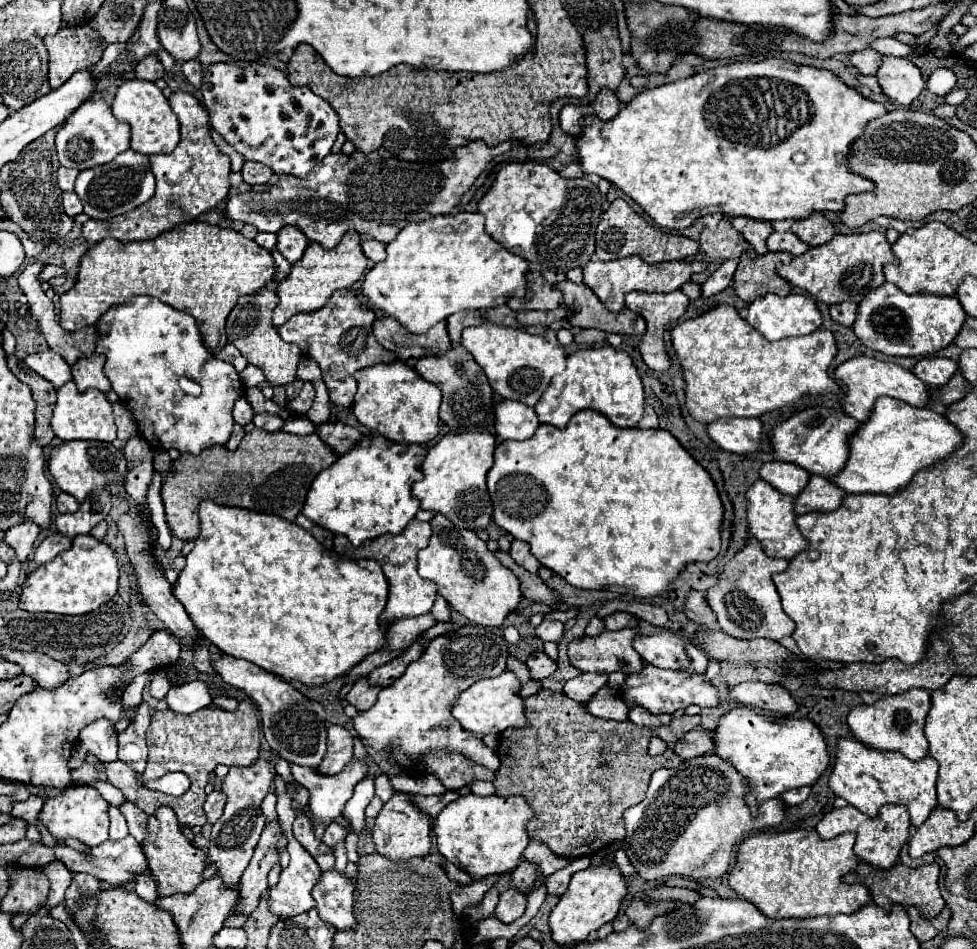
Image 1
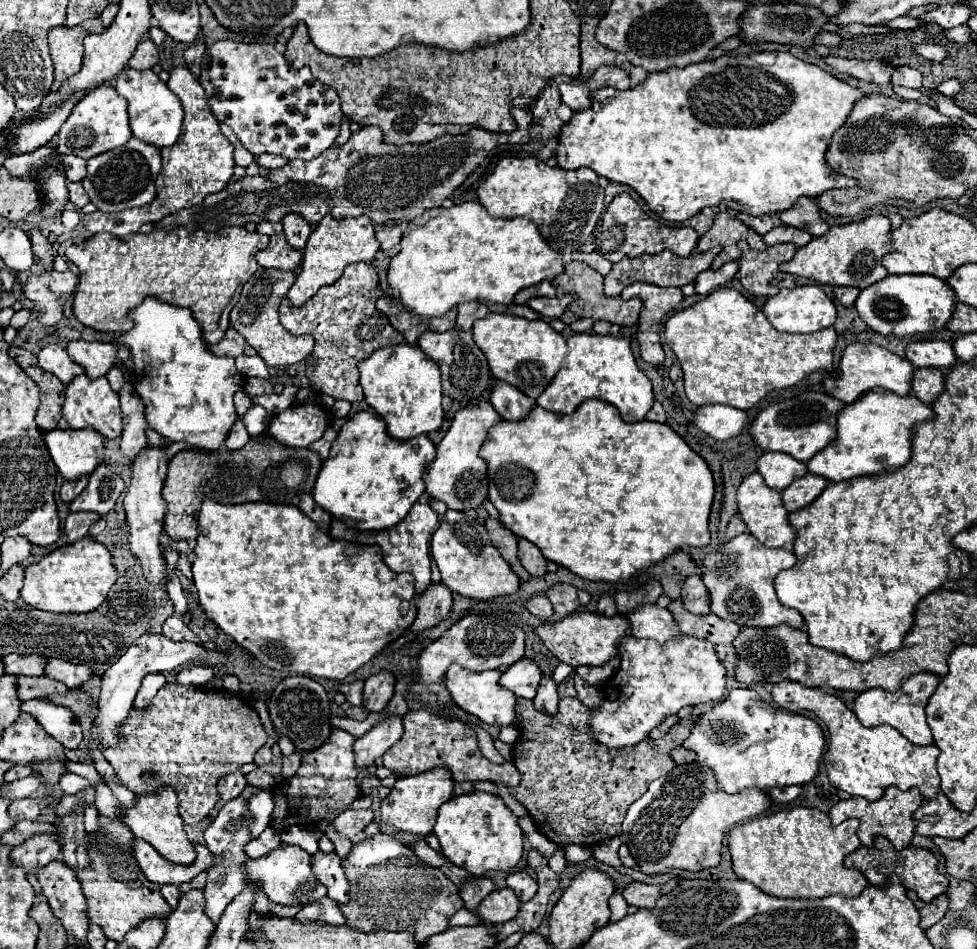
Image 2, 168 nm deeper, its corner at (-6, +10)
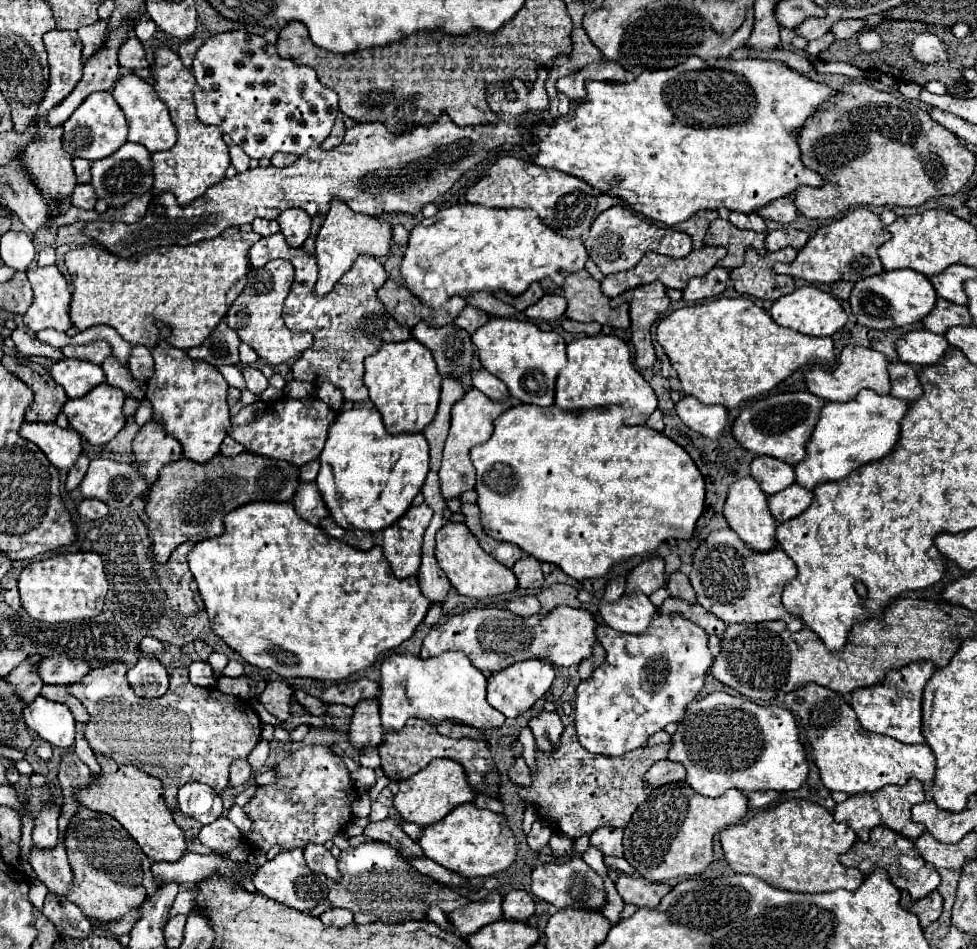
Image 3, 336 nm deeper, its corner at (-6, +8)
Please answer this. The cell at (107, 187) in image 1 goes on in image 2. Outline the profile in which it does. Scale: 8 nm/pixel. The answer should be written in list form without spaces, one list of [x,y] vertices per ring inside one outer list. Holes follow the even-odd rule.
[[[132,137],[126,145],[88,159],[88,177],[82,185],[100,211],[124,211],[148,205],[154,199],[154,181],[160,169],[160,149]]]

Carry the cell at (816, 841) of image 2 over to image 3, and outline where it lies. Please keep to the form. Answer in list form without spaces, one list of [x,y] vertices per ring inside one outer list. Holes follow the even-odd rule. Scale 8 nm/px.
[[[790,799],[758,811],[746,823],[742,821],[724,829],[720,841],[726,861],[736,873],[752,873],[784,891],[826,893],[840,887],[856,891],[864,881],[858,869],[844,867],[838,861],[856,843],[856,833],[848,823],[836,823],[824,807],[804,799]]]

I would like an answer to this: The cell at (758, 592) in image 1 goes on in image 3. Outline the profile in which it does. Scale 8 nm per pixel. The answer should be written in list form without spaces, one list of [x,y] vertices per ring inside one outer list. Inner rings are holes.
[[[720,529],[710,533],[696,549],[690,583],[698,595],[698,603],[724,623],[760,623],[780,619],[794,633],[804,625],[788,613],[780,601],[786,583],[794,577],[796,563],[780,547],[768,553],[750,551],[732,529]]]

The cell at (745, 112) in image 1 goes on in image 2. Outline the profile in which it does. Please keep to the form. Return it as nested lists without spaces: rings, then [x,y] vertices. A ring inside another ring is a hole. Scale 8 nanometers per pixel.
[[[758,53],[758,55],[724,55],[720,59],[712,59],[712,61],[702,61],[702,63],[692,63],[684,69],[664,69],[664,71],[654,71],[646,77],[646,81],[638,83],[632,89],[620,91],[614,87],[602,87],[596,89],[590,95],[592,105],[584,111],[576,111],[572,115],[572,119],[568,123],[562,125],[562,131],[558,135],[558,147],[556,147],[556,165],[560,169],[578,169],[578,167],[590,167],[594,169],[598,175],[606,177],[608,181],[614,183],[622,183],[632,187],[648,205],[650,211],[654,211],[658,217],[666,219],[666,221],[676,221],[682,223],[690,217],[694,217],[700,209],[708,207],[708,205],[722,205],[726,209],[734,209],[734,211],[744,211],[750,215],[766,215],[766,213],[780,213],[790,209],[798,197],[808,195],[808,197],[816,197],[824,191],[836,189],[836,187],[852,187],[856,181],[850,177],[840,177],[836,173],[832,173],[832,169],[828,169],[826,161],[824,161],[824,153],[828,149],[828,141],[832,139],[832,133],[846,121],[848,113],[852,111],[852,105],[862,97],[864,93],[856,87],[846,85],[844,81],[832,77],[830,73],[822,71],[816,65],[804,63],[800,59],[796,59],[790,53]]]

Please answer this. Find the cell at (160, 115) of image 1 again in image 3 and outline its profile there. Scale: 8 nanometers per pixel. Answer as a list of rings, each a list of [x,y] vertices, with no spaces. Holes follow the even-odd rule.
[[[128,73],[128,75],[120,77],[120,81],[114,85],[112,95],[128,119],[128,127],[130,127],[128,141],[144,145],[150,153],[166,151],[176,143],[176,127],[170,119],[170,111],[168,111],[166,103],[156,95],[156,91],[150,83],[146,83],[136,73]]]

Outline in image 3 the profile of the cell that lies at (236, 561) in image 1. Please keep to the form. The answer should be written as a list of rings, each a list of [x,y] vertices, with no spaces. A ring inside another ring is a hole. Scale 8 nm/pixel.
[[[256,501],[256,503],[246,503],[234,511],[230,511],[224,517],[226,531],[220,537],[210,537],[194,545],[194,549],[188,553],[188,565],[192,571],[194,581],[198,583],[198,591],[204,599],[206,613],[210,617],[210,625],[214,633],[234,651],[242,655],[242,659],[250,665],[256,665],[260,669],[272,669],[274,673],[290,679],[290,677],[312,677],[312,679],[322,679],[322,681],[342,681],[366,667],[370,667],[380,655],[384,655],[390,649],[396,649],[402,641],[406,641],[418,627],[418,623],[426,617],[426,611],[430,607],[430,601],[420,593],[418,579],[408,577],[408,579],[396,579],[392,575],[390,563],[386,563],[382,547],[372,547],[370,551],[360,551],[354,549],[346,543],[340,543],[334,537],[328,537],[322,527],[316,527],[304,519],[300,519],[292,507],[292,503],[266,503],[266,501]]]

